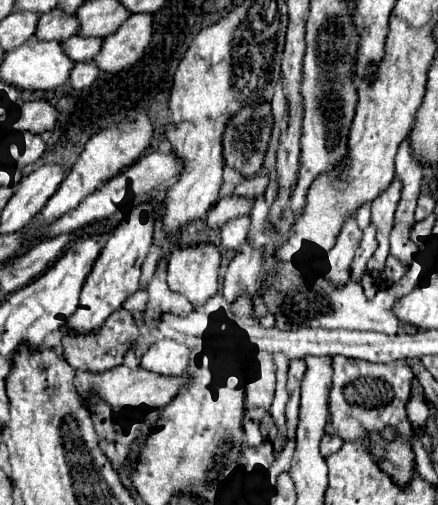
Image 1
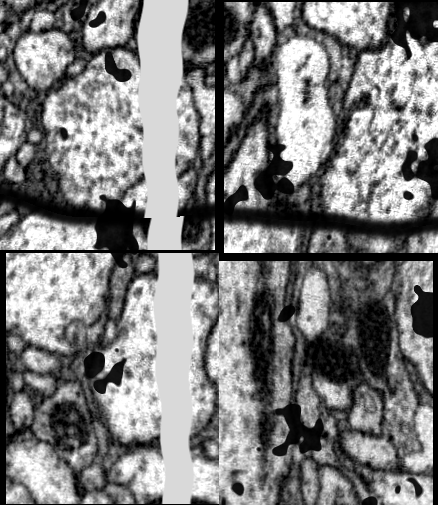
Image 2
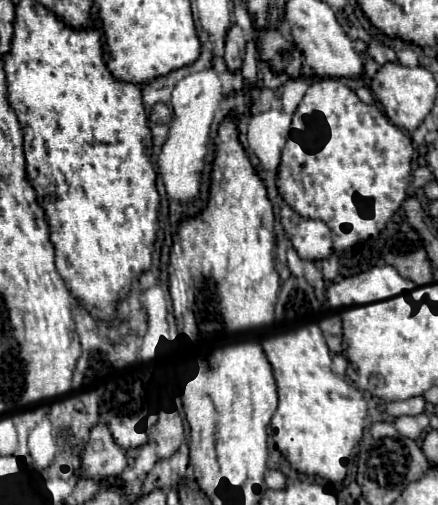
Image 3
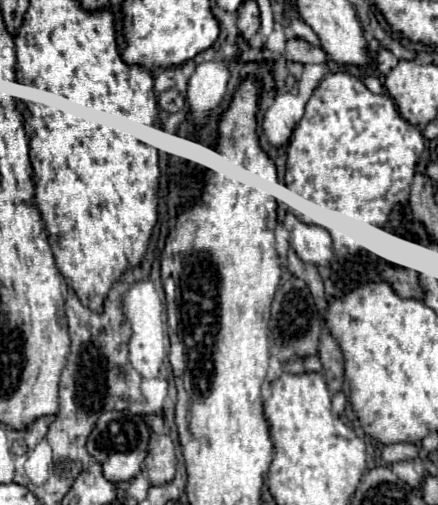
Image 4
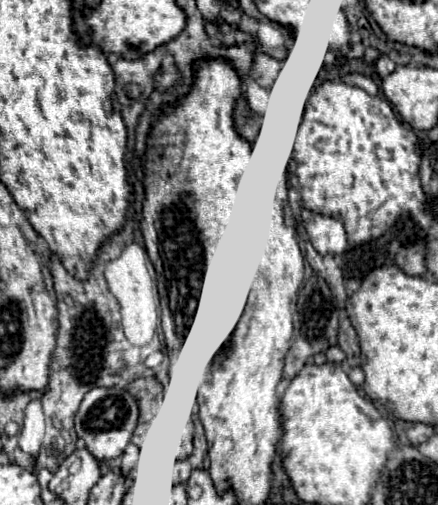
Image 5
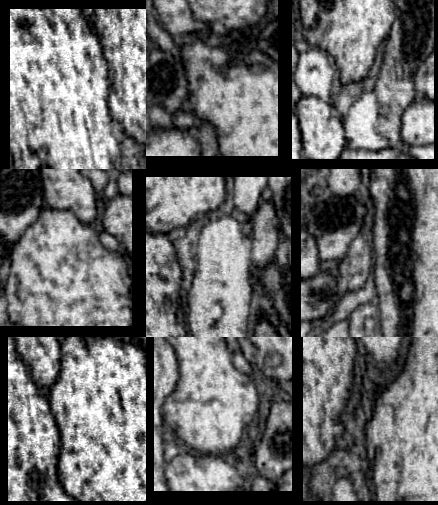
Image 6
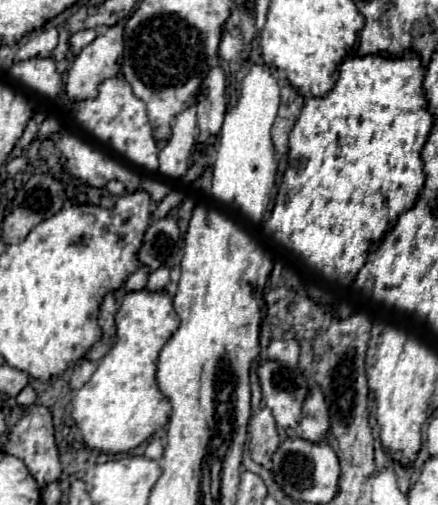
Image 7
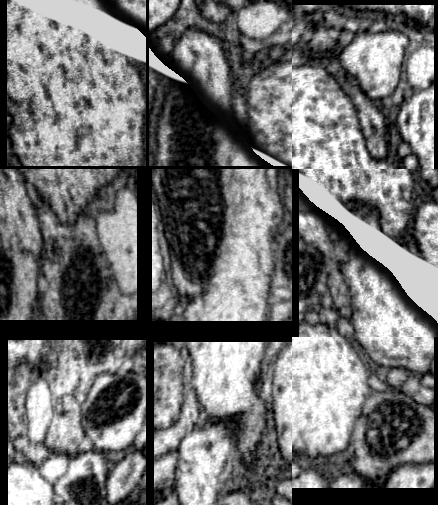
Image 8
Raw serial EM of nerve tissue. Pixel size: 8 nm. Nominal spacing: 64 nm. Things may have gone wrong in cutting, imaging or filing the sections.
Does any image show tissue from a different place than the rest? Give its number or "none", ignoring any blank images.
1

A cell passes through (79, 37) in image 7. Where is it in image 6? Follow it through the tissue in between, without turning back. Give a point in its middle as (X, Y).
(98, 179)

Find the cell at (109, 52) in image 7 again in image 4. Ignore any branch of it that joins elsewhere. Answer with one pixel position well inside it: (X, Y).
(329, 13)

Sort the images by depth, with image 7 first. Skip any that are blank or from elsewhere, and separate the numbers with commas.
7, 6, 2, 3, 4, 5, 8

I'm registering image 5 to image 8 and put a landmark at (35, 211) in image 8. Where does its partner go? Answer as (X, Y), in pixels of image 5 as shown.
(42, 250)

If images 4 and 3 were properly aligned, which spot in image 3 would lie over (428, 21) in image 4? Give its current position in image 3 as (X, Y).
(411, 23)

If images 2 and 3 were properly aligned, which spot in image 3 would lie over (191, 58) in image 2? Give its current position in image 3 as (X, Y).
(292, 87)

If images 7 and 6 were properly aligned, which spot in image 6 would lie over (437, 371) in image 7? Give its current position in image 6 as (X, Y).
(328, 24)

